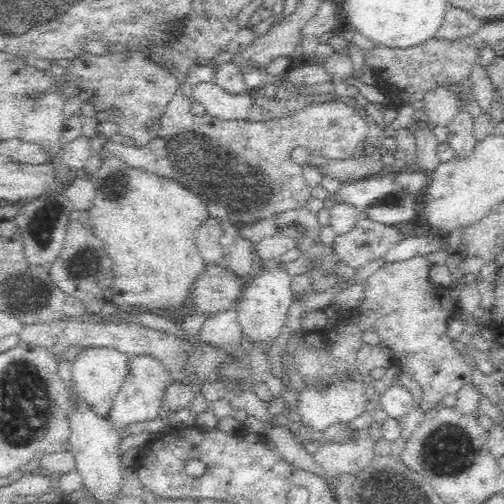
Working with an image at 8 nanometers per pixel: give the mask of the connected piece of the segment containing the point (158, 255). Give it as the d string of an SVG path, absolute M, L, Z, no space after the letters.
M110 156L110 158L106 158L106 160L102 159L100 169L96 171L92 177L95 184L95 193L93 203L87 210L88 220L92 230L105 244L108 257L113 263L112 284L107 293L107 301L116 306L118 312L122 312L122 310L126 312L126 310L138 308L144 312L162 313L163 310L168 310L168 308L180 308L189 305L190 292L205 270L204 261L202 261L199 250L197 249L196 232L210 216L206 205L200 200L200 197L194 194L190 189L184 188L181 184L178 184L174 179L162 178L161 176L146 172L143 168L128 166L117 156Z

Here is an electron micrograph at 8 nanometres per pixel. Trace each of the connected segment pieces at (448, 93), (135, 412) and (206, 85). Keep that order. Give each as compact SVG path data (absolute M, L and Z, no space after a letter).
M448 83L438 85L423 96L424 110L436 126L448 126L448 122L462 110L462 100L450 86Z
M134 355L129 357L129 373L115 394L112 408L110 408L110 412L106 416L108 422L112 423L114 429L122 432L130 424L155 420L158 414L162 412L162 398L164 397L166 387L171 381L172 376L168 373L168 369L162 365L160 360L153 356Z
M215 81L198 82L192 87L192 101L203 106L204 113L220 119L248 118L253 94L232 94L218 86Z

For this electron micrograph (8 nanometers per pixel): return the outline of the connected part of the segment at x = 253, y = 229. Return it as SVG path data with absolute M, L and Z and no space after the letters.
M306 207L297 209L286 209L279 213L273 214L271 217L264 217L263 219L246 223L240 228L240 235L248 239L252 244L256 244L263 238L272 235L282 235L285 237L293 237L295 239L295 249L297 249L301 258L310 259L310 268L306 270L305 274L310 279L310 289L312 293L330 293L331 290L338 290L338 292L344 291L345 286L349 286L350 282L343 280L337 274L337 267L339 259L335 253L334 247L320 238L320 224L318 223L318 215Z

